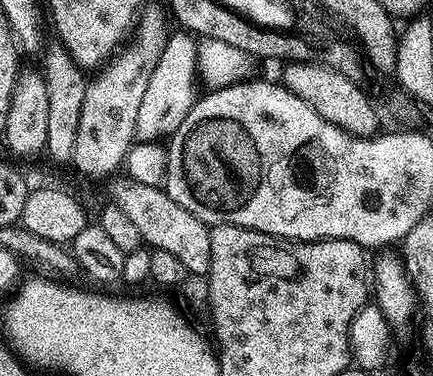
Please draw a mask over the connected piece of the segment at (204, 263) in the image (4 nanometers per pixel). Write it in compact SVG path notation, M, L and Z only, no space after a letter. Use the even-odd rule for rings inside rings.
M116 176L111 179L108 194L119 210L126 212L126 217L142 232L142 240L149 247L170 252L188 269L189 275L207 275L210 268L210 228L194 212L186 212L178 200L174 200L167 190L136 182L127 176Z

